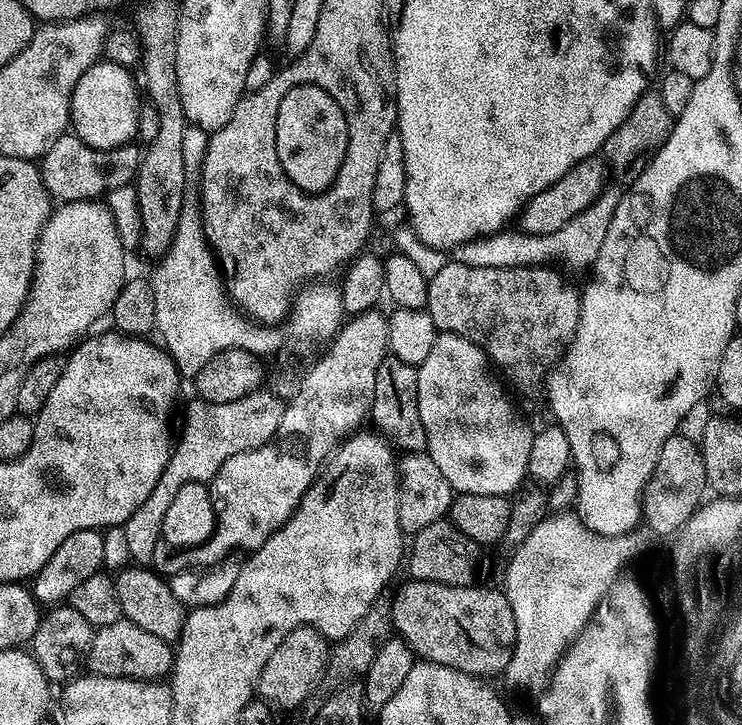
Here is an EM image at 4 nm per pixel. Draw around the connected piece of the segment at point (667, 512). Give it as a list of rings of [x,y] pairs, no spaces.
[[[677,434],[666,438],[666,442],[662,445],[662,454],[658,454],[658,462],[654,466],[654,474],[650,474],[648,485],[644,487],[644,495],[642,497],[642,520],[646,525],[647,531],[655,534],[657,537],[668,536],[675,537],[682,526],[686,526],[689,518],[696,513],[697,508],[705,503],[706,495],[704,491],[709,491],[710,485],[706,478],[706,462],[704,461],[704,453],[695,439],[684,436],[685,434]]]

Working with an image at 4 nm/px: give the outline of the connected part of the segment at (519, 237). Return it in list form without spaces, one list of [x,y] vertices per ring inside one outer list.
[[[609,183],[598,194],[598,198],[594,198],[594,202],[590,206],[586,206],[586,210],[582,210],[582,214],[578,214],[574,218],[570,218],[570,222],[566,222],[558,230],[554,230],[554,234],[542,234],[541,236],[527,236],[526,233],[513,230],[501,230],[492,232],[488,236],[475,236],[472,240],[467,240],[461,244],[457,244],[451,249],[450,256],[455,263],[465,264],[466,266],[494,266],[495,268],[527,268],[529,266],[545,265],[550,258],[562,256],[568,260],[572,260],[576,264],[584,264],[590,266],[598,258],[598,250],[602,250],[602,242],[606,238],[606,230],[610,230],[610,218],[614,218],[614,210],[618,210],[618,202],[624,197],[625,189],[619,188],[618,185]]]

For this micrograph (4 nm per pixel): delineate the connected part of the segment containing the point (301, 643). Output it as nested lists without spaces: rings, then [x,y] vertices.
[[[305,626],[286,634],[282,646],[270,654],[270,662],[262,666],[255,686],[259,699],[277,709],[298,707],[315,690],[316,683],[325,679],[329,651],[329,641],[316,628]]]

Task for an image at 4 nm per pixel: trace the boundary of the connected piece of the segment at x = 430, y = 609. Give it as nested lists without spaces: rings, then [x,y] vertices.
[[[409,579],[407,583],[405,588],[397,590],[396,597],[390,603],[392,627],[399,639],[406,641],[421,661],[450,666],[477,678],[492,678],[488,676],[505,671],[515,650],[516,638],[514,614],[503,591],[495,592],[492,588],[481,586],[459,588],[414,579]]]

